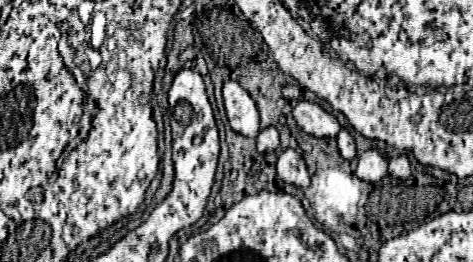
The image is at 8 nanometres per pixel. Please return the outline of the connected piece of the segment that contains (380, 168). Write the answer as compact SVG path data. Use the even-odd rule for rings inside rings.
M370 148L358 156L356 176L366 182L380 182L388 174L388 158L384 158L376 148Z

